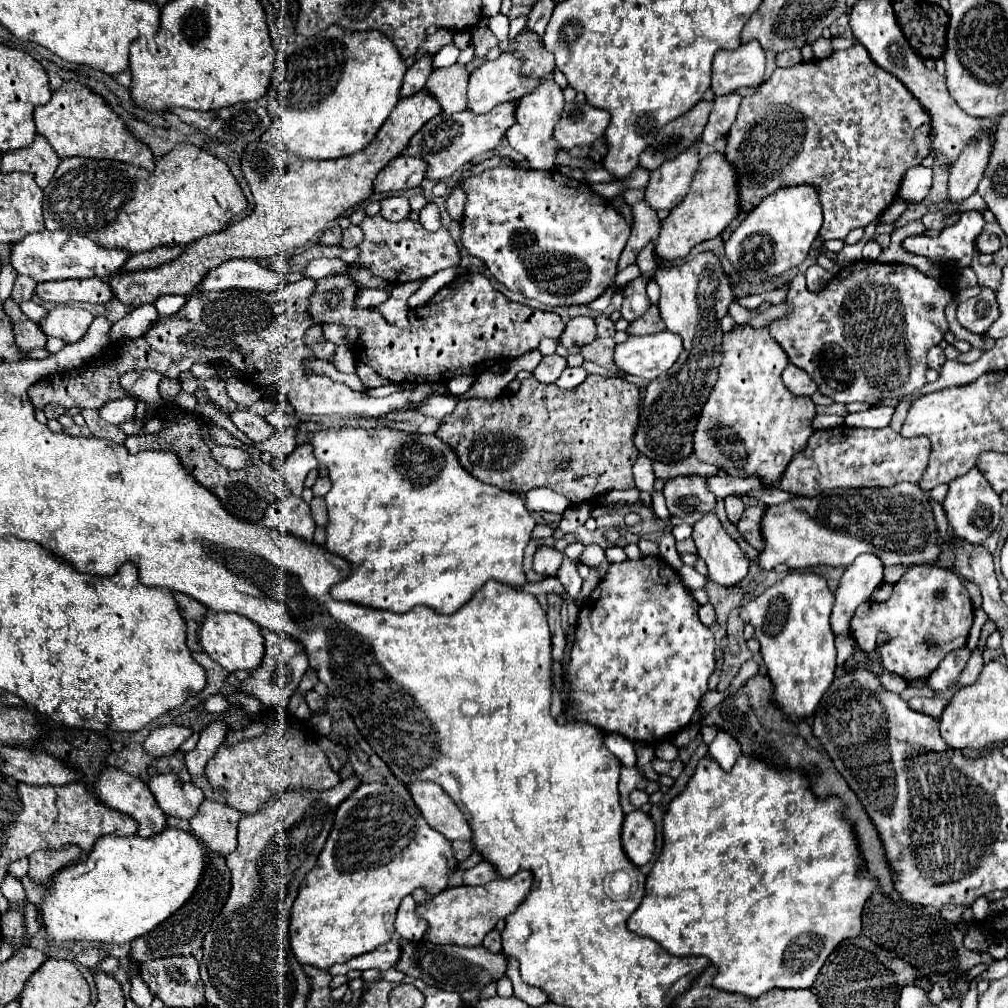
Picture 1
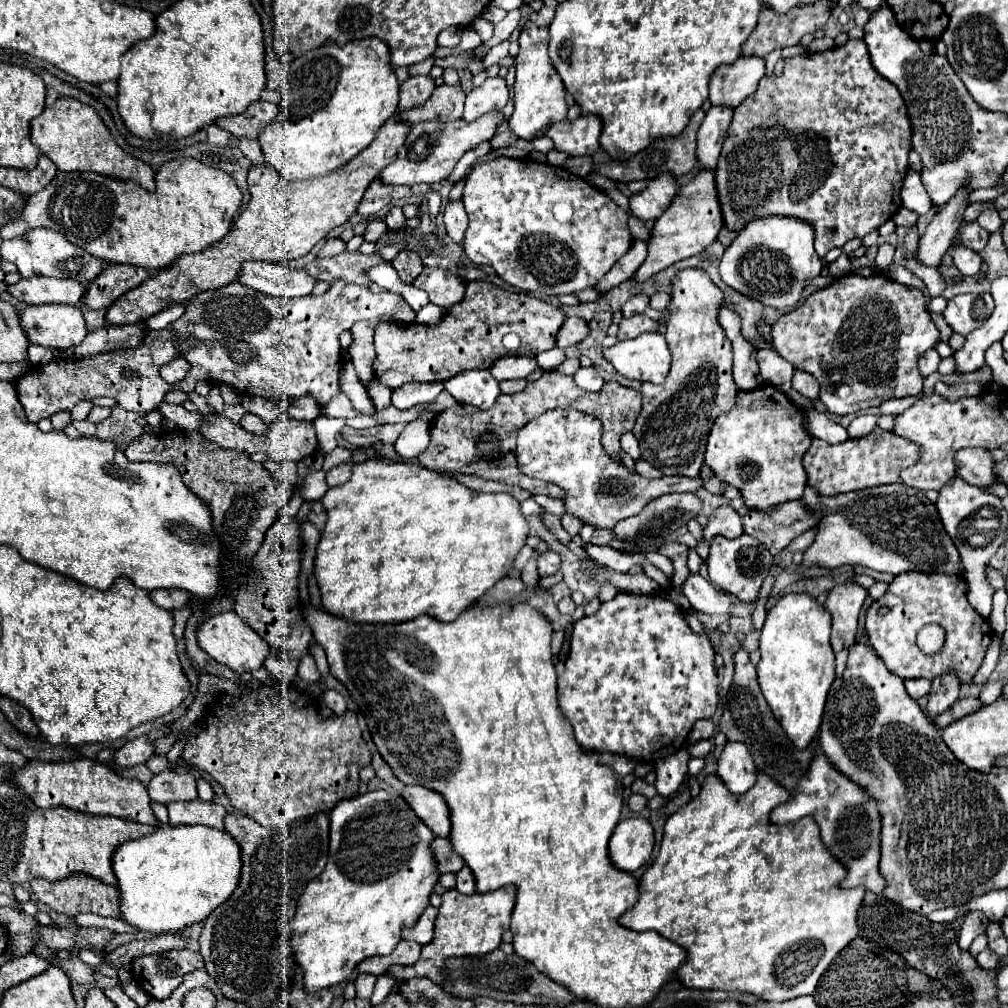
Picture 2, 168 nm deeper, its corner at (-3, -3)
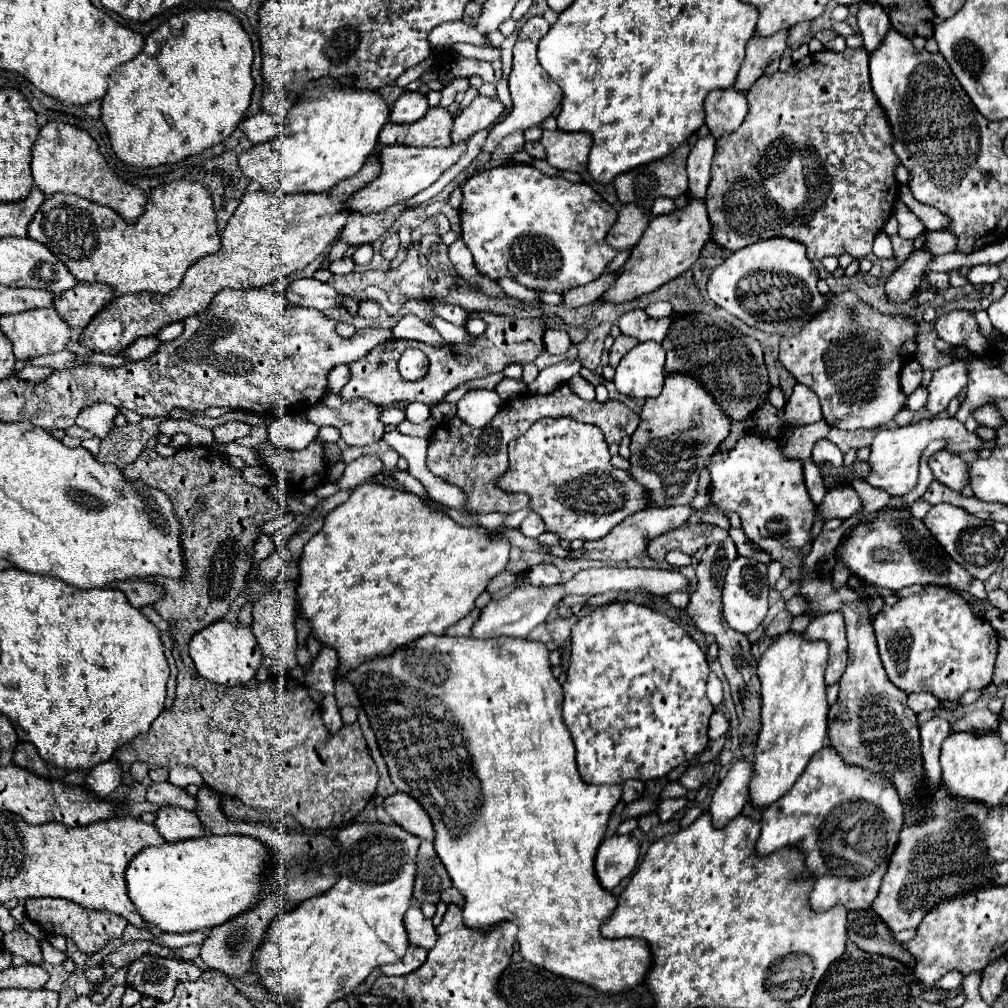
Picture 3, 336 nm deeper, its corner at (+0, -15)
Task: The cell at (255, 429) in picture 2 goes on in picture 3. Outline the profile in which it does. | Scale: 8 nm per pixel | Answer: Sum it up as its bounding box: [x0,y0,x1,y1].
[213,422,251,444]

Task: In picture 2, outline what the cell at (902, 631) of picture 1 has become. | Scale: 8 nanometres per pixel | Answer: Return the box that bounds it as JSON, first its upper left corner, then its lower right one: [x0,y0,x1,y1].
[866,572,994,684]

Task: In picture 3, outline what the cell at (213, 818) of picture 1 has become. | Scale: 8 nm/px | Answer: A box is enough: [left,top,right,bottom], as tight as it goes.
[155,806,205,842]

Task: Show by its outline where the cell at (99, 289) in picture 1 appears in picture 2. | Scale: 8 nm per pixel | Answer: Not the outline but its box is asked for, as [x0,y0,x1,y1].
[6,276,86,306]

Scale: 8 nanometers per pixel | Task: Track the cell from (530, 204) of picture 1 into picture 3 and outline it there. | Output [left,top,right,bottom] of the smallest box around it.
[461,164,619,294]

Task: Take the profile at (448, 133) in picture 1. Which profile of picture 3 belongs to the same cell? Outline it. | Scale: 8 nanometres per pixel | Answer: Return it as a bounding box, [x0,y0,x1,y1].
[347,142,467,214]

